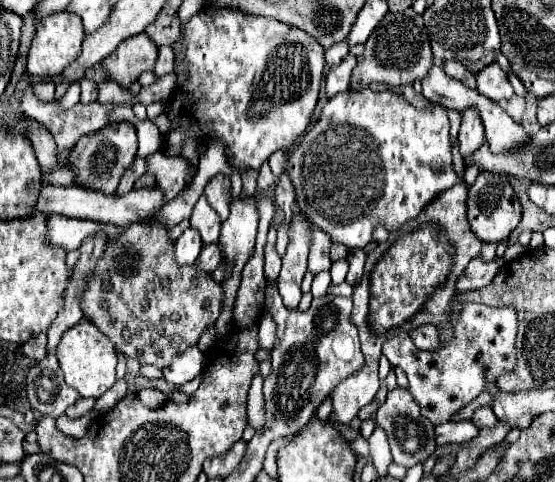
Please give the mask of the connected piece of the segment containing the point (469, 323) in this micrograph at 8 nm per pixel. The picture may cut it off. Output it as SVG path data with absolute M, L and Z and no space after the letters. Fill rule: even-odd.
M466 303L464 311L454 317L450 313L450 321L454 327L454 341L444 343L440 351L416 351L408 333L398 333L390 337L382 353L388 357L392 367L402 367L410 381L410 391L418 401L422 415L430 419L434 425L440 425L454 417L462 407L466 407L472 399L476 399L484 389L488 379L498 379L504 369L514 367L514 343L518 331L516 311L512 307L492 309L488 305ZM488 369L488 373L484 371Z

